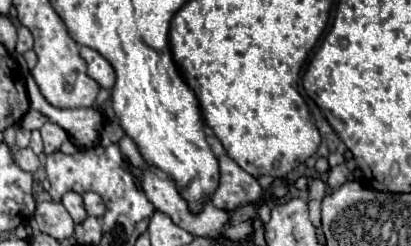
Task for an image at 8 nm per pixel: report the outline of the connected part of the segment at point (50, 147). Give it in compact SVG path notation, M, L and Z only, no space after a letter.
M52 121L44 123L42 129L40 129L40 133L42 133L44 153L46 153L46 155L58 151L60 145L62 145L62 141L68 137L68 133L64 133L64 129L60 129L60 125L56 125L56 123L52 123Z

